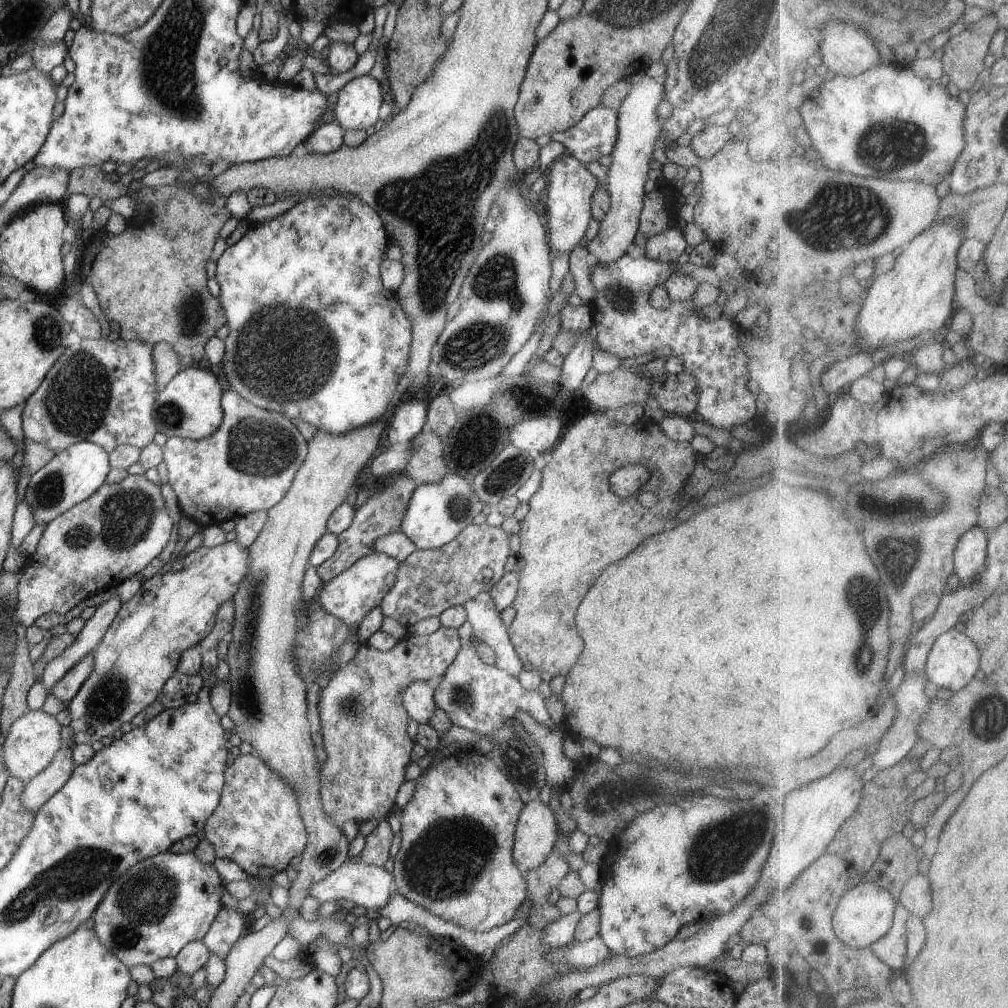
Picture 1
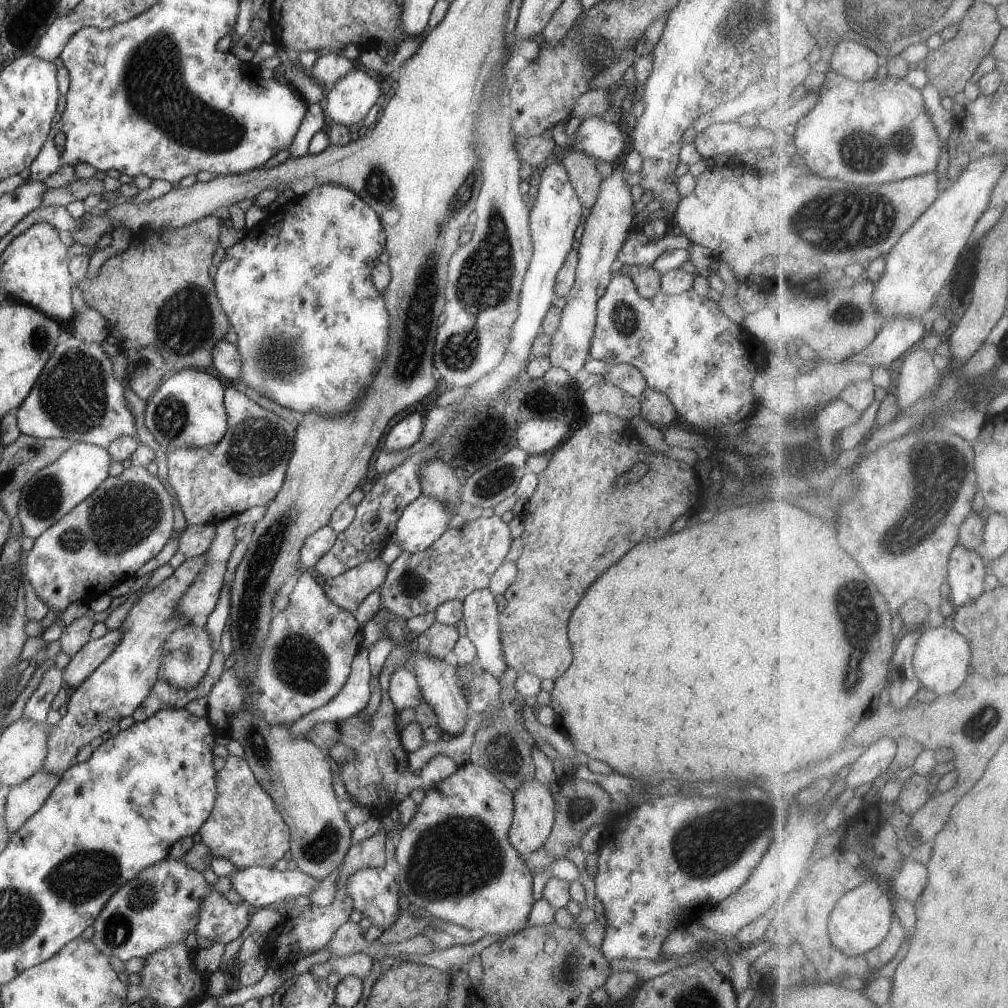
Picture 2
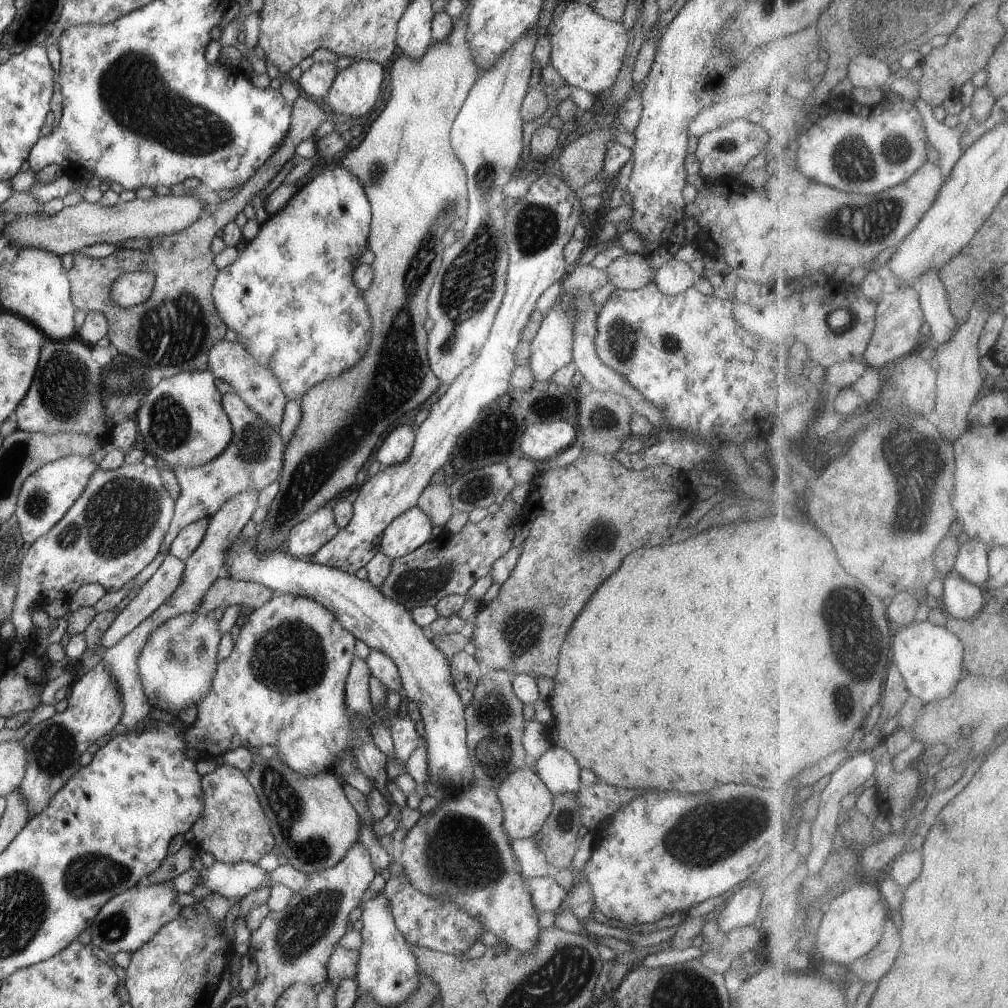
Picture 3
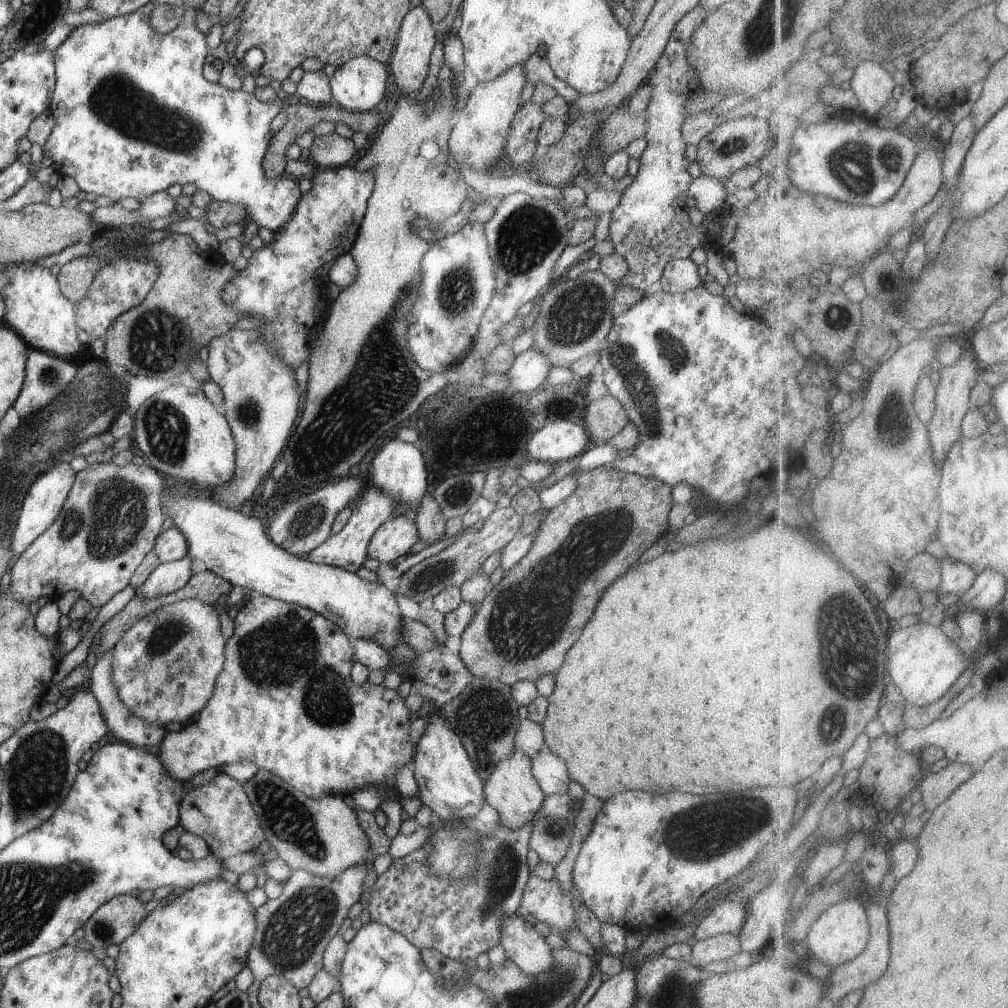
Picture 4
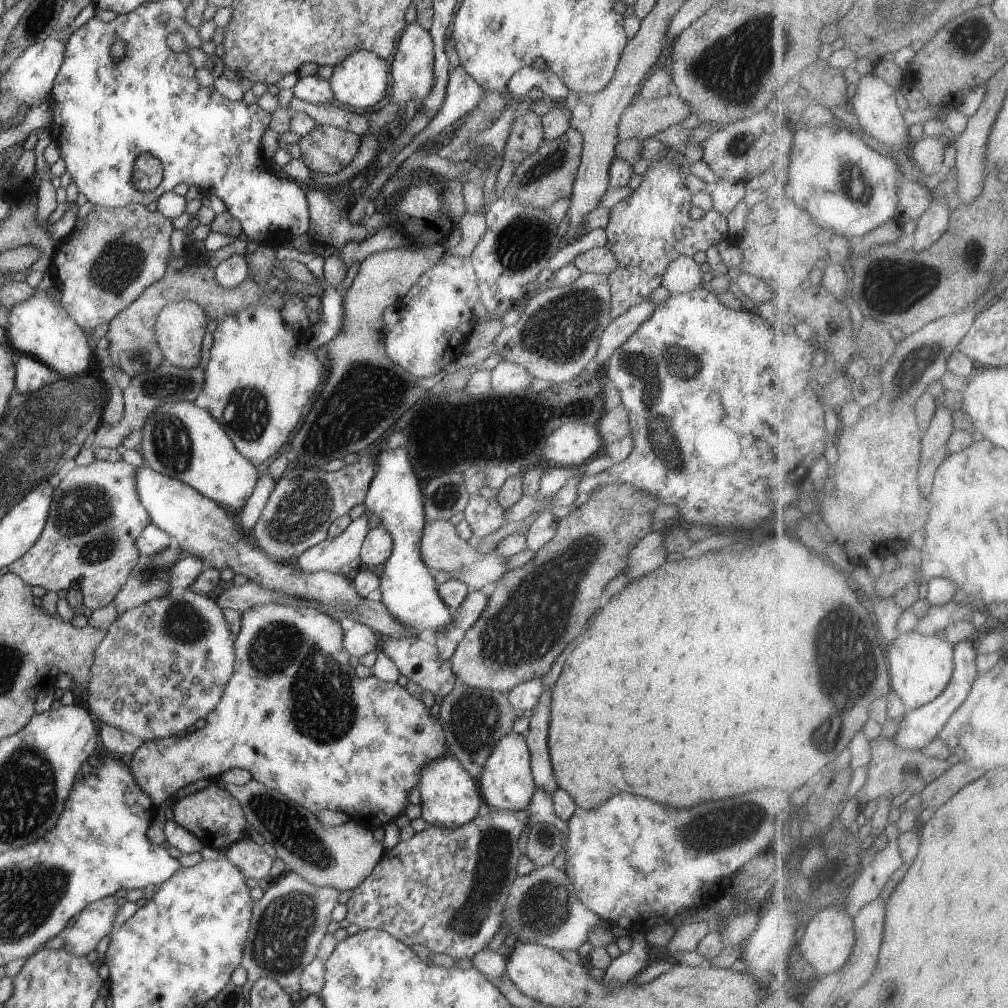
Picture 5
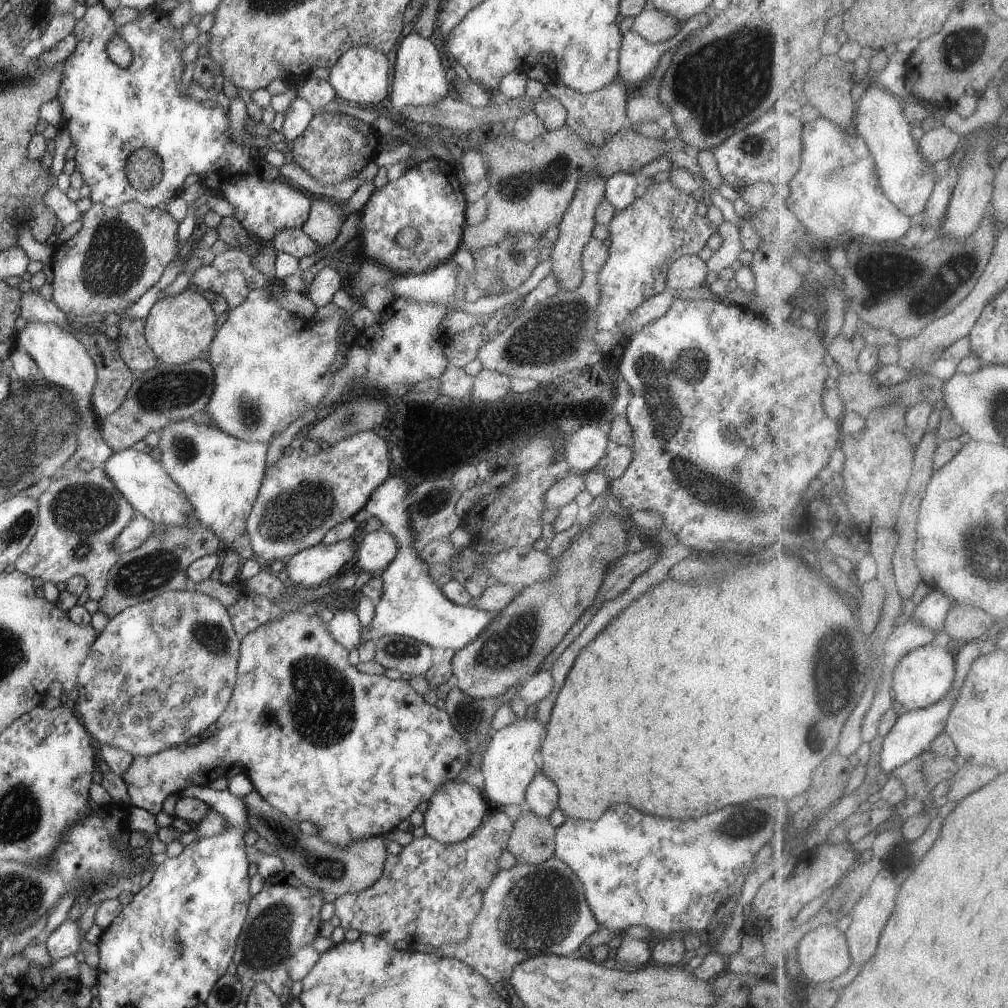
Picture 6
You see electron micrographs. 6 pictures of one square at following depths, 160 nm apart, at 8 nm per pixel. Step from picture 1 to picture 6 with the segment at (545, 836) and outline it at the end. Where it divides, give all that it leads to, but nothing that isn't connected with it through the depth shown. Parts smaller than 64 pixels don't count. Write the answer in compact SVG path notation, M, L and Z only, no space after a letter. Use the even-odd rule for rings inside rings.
M536 716L532 720L517 720L506 728L493 732L491 740L482 753L480 774L483 776L481 789L483 798L498 806L525 803L525 791L542 767L541 747L545 737L546 724Z

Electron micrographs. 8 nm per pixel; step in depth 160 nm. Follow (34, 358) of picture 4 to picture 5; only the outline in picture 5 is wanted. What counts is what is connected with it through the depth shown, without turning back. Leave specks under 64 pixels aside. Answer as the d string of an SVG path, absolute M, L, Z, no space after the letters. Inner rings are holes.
M21 353L14 354L14 364L16 364L15 388L18 392L36 392L44 388L57 377L56 372L44 366L30 355Z

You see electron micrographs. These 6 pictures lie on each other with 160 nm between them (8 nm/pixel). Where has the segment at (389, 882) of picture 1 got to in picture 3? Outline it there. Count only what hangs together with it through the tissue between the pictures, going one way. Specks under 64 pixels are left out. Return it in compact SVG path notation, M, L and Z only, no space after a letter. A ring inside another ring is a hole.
M215 861L210 868L203 868L200 874L203 886L210 888L216 894L226 896L232 902L237 901L238 898L243 899L255 890L271 886L269 872L248 861L240 861L234 864ZM368 890L360 906L362 907L363 938L357 964L359 994L368 991L382 1006L401 1003L418 986L419 966L411 944L396 926L389 898L384 891L373 893Z

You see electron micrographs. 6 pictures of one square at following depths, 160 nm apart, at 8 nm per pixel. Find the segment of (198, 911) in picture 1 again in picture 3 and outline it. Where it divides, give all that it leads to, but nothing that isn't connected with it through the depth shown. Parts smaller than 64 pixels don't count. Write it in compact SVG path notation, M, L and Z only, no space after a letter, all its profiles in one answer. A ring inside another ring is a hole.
M170 881L140 883L105 902L89 926L92 934L90 945L113 955L117 952L136 952L164 925L181 916L182 907L177 901L177 894L180 893L170 884Z

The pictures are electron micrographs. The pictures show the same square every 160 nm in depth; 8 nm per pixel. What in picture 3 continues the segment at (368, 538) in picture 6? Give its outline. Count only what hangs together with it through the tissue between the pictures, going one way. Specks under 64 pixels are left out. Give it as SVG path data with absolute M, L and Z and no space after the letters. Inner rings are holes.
M414 506L398 516L380 538L380 552L392 560L415 552L432 538L432 520L430 516Z

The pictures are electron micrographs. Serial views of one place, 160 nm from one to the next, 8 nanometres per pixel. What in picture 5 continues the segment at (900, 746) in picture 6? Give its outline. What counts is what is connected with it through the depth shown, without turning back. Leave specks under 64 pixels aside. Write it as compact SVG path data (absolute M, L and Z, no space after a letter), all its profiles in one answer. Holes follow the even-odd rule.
M976 638L959 642L955 646L955 661L957 664L955 676L948 688L935 701L919 709L910 710L902 720L900 732L895 741L907 749L924 750L947 725L947 722L953 717L953 714L968 700L972 692L974 683L981 675L978 670L978 650L979 641Z

